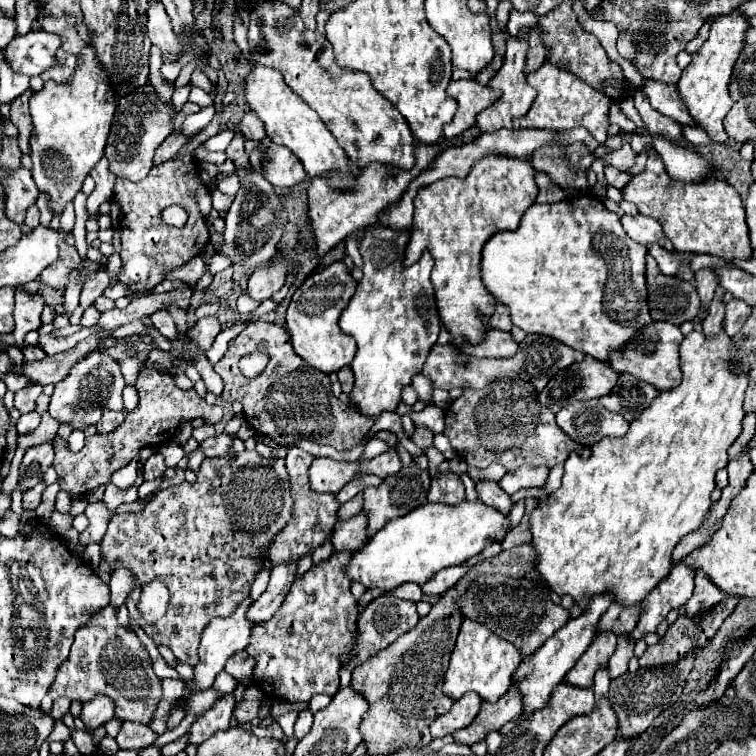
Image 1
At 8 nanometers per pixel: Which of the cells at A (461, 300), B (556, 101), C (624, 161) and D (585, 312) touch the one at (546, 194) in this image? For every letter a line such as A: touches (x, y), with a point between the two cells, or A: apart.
A: touches (536, 186)
B: apart
C: apart
D: touches (552, 202)

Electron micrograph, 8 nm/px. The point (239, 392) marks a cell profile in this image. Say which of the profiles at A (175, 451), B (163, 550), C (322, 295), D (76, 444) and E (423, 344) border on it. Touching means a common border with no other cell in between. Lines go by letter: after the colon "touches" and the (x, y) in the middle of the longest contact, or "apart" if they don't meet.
A: apart
B: apart
C: touches (300, 356)
D: apart
E: touches (362, 411)

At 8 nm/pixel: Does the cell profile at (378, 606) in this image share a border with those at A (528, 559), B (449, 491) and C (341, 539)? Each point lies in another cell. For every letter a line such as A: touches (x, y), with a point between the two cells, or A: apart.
A: touches (381, 650)
B: apart
C: apart

